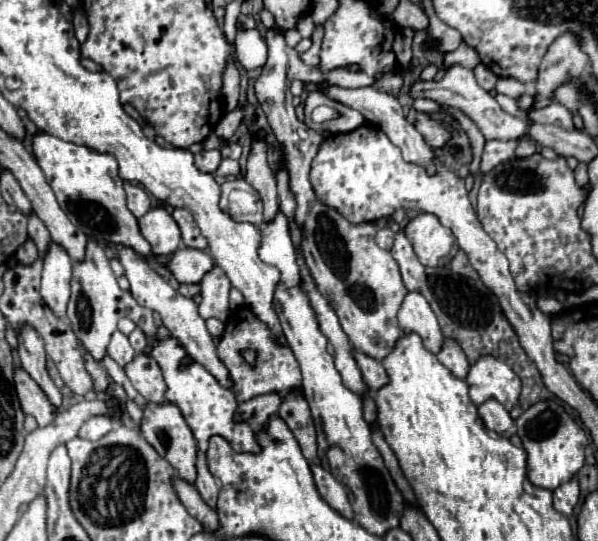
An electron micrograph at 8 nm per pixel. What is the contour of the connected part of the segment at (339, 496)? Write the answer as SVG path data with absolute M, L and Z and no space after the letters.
M310 465L310 471L312 471L312 475L314 475L314 483L316 483L316 489L318 489L320 497L322 497L332 509L336 509L342 517L352 519L354 513L352 513L350 501L348 501L348 497L346 497L346 489L332 477L332 473L326 471L324 467Z

